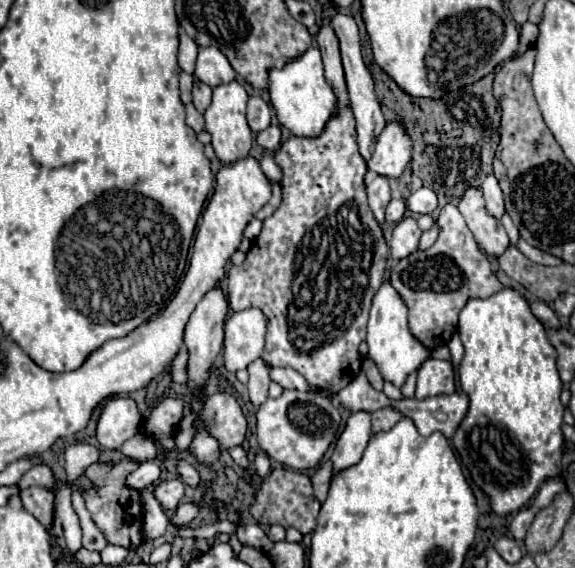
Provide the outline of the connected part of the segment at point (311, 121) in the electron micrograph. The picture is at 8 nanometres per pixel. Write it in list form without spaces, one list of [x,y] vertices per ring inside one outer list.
[[[309,48],[303,56],[285,64],[285,68],[271,70],[269,96],[271,96],[271,104],[275,106],[281,126],[291,130],[295,136],[317,138],[323,132],[325,124],[337,114],[337,96],[325,80],[319,48]]]

